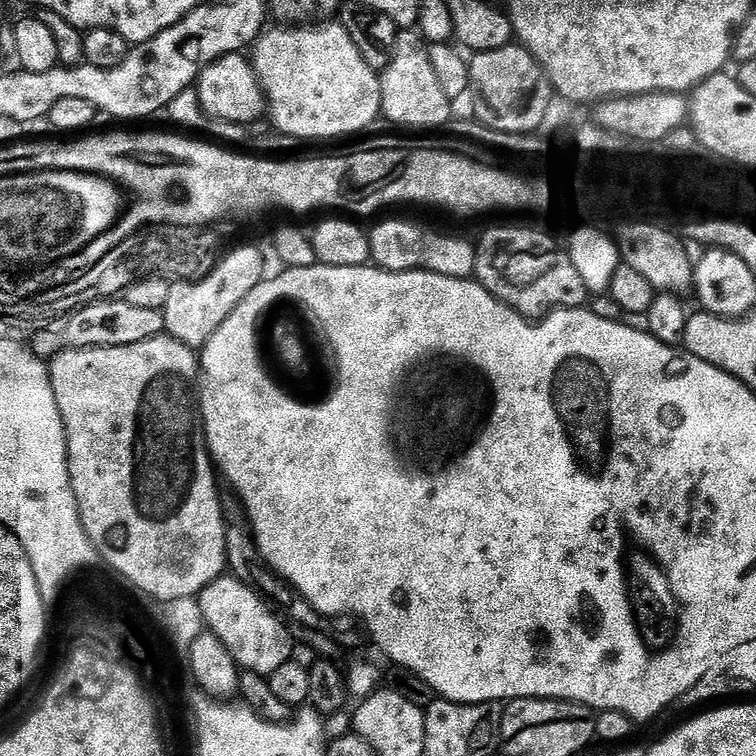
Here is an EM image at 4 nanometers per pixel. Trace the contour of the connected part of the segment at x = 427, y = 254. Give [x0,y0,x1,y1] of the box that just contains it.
[371,220,476,279]

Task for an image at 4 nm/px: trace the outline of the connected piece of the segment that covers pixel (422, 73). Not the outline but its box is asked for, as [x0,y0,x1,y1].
[379,30,453,128]

